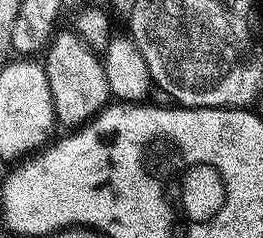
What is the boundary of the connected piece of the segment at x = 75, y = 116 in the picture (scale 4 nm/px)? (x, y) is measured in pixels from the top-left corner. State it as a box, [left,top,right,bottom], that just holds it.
[42,30,110,129]

